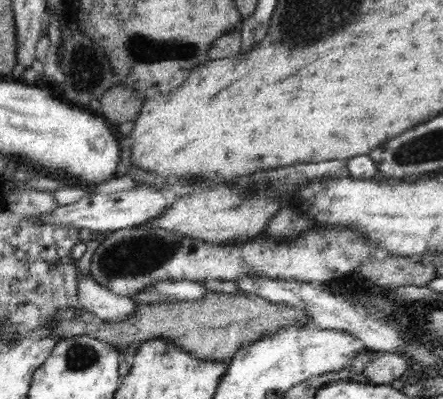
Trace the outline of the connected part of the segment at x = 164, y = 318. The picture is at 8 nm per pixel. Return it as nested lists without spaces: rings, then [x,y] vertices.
[[[208,291],[200,300],[138,303],[135,308],[132,318],[126,318],[124,322],[102,321],[80,305],[60,309],[53,316],[49,330],[57,342],[70,336],[88,335],[112,344],[122,354],[128,352],[128,346],[138,351],[144,342],[148,342],[148,338],[164,338],[180,346],[180,350],[188,350],[194,358],[206,362],[220,360],[228,364],[242,346],[248,346],[248,342],[276,334],[276,330],[282,330],[284,326],[304,326],[310,322],[304,310],[296,310],[290,304],[272,304],[260,296],[248,296],[242,292],[228,294]]]

